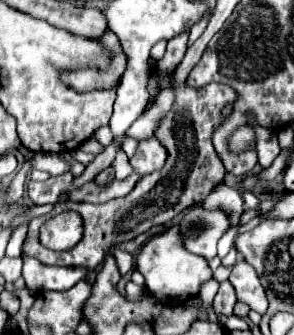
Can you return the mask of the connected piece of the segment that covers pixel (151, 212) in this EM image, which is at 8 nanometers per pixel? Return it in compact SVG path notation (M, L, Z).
M149 58L149 66L151 66L149 84L147 84L149 100L147 100L145 112L153 106L153 102L161 90L171 88L171 86L175 88L173 108L169 110L169 114L165 118L159 120L159 126L155 130L157 138L169 152L165 166L159 172L141 176L137 186L123 198L115 198L105 204L87 204L87 202L71 202L71 200L55 204L53 212L75 210L85 220L85 240L81 240L81 244L77 244L77 248L71 248L69 252L49 252L49 250L41 248L37 232L39 232L41 224L45 222L45 216L33 218L29 224L29 240L25 244L25 248L27 248L25 252L29 256L37 258L41 264L95 270L97 266L103 264L105 254L113 246L133 240L135 236L147 232L151 226L173 220L181 210L203 202L207 198L207 194L211 192L211 188L223 180L225 168L211 144L211 134L223 122L223 118L231 112L237 94L233 92L233 88L229 88L225 84L207 84L203 88L189 88L185 82L175 84L173 74L169 74L167 78L157 76L157 62L153 62L151 58Z

